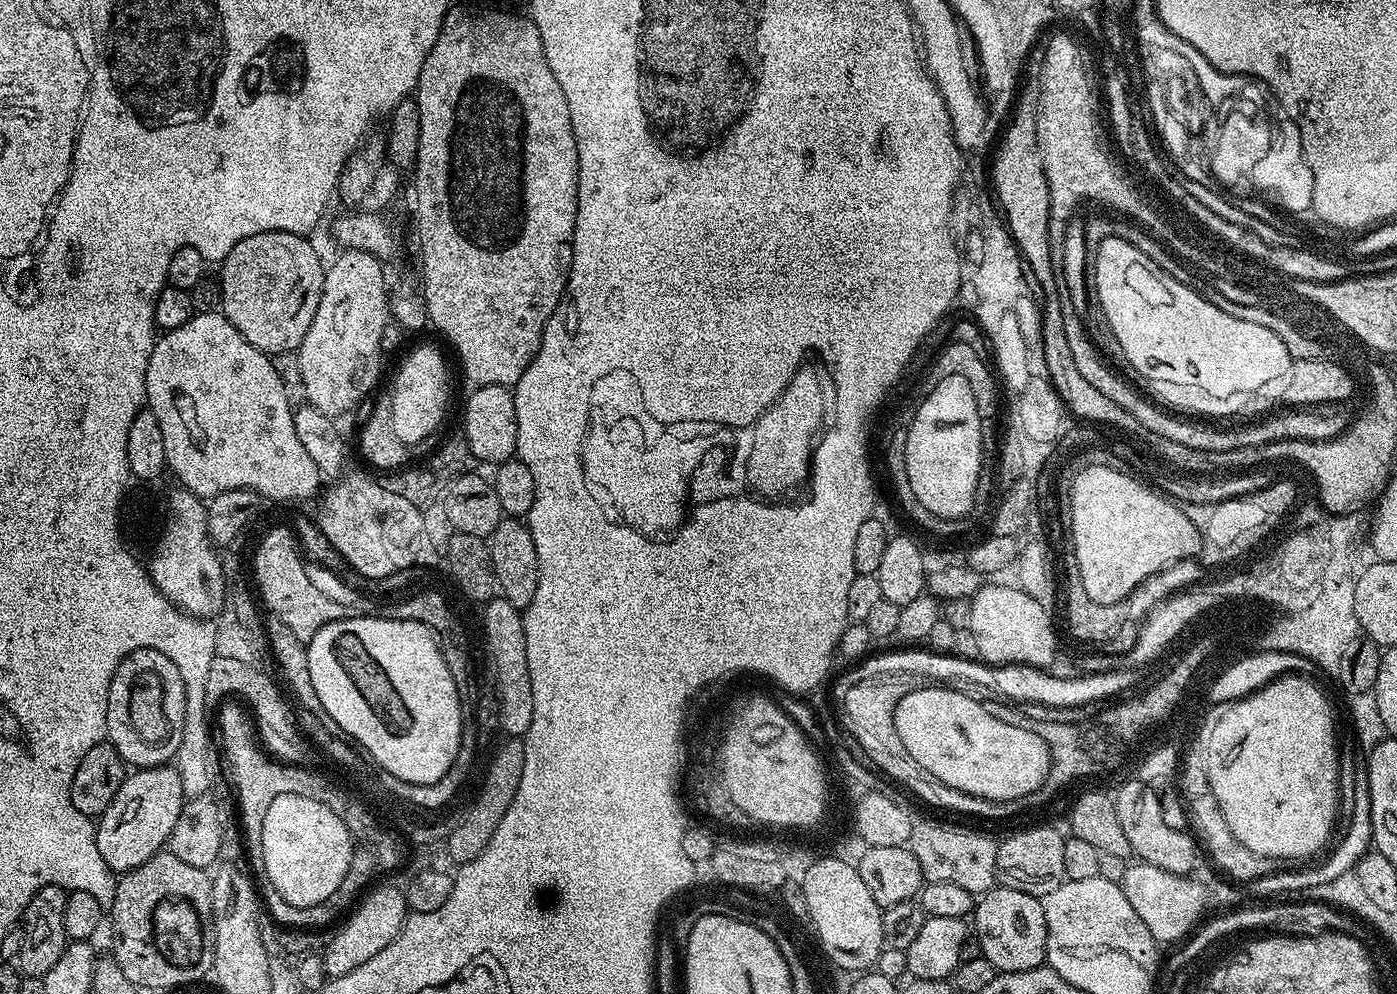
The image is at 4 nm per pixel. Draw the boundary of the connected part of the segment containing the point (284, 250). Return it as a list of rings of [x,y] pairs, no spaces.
[[[259,232],[250,234],[250,238],[242,238],[234,250],[219,265],[220,307],[219,311],[258,350],[269,354],[276,352],[295,353],[300,347],[302,338],[306,338],[306,330],[310,330],[310,322],[314,322],[314,314],[318,310],[318,302],[324,285],[326,271],[325,261],[320,261],[314,245],[308,241],[307,235],[298,232]]]

